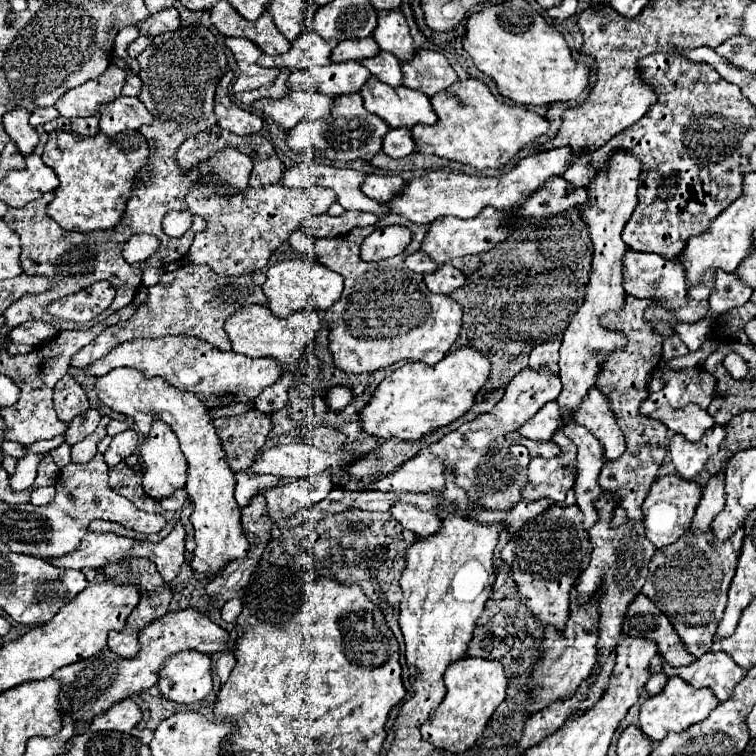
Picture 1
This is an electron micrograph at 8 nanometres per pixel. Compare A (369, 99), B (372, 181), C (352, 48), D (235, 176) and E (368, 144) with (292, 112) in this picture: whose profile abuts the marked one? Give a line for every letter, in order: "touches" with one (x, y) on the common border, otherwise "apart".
A: apart
B: apart
C: apart
D: apart
E: touches (312, 118)

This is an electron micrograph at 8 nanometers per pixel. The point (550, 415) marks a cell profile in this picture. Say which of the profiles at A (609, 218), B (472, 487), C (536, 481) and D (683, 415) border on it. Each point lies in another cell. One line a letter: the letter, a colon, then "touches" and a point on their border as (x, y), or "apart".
A: touches (560, 410)
B: touches (536, 412)
C: touches (555, 431)
D: apart

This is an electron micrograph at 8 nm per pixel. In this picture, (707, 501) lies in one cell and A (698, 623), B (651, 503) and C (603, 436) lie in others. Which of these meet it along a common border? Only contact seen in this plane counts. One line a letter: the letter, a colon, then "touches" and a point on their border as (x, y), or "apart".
A: touches (699, 530)
B: touches (696, 507)
C: apart

